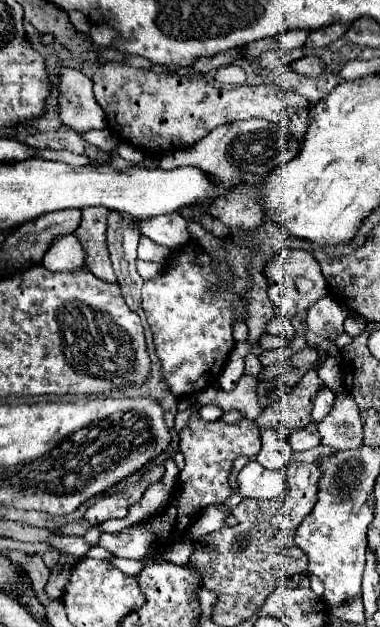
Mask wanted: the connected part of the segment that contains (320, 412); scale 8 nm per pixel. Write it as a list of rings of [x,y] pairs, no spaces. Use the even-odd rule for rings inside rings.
[[[323,387],[319,391],[316,398],[313,400],[313,410],[311,416],[314,421],[320,421],[328,414],[328,412],[330,412],[334,399],[335,395],[329,388]]]

